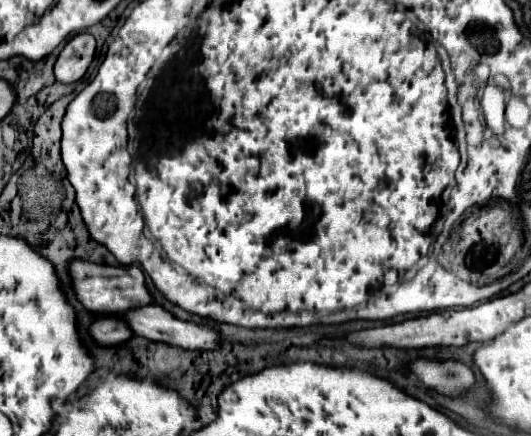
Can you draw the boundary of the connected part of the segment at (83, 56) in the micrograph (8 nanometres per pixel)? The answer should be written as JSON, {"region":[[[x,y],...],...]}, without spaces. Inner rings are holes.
{"region":[[[77,34],[61,50],[55,62],[55,80],[61,84],[73,84],[81,80],[93,60],[95,38],[91,34]]]}

